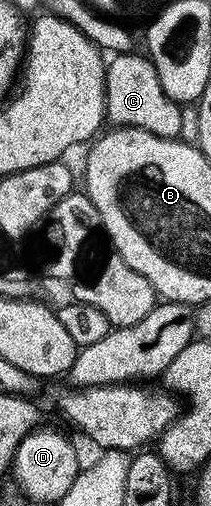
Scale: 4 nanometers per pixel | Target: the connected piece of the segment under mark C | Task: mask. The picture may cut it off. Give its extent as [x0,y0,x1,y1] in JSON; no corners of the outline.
[105,53,181,138]

